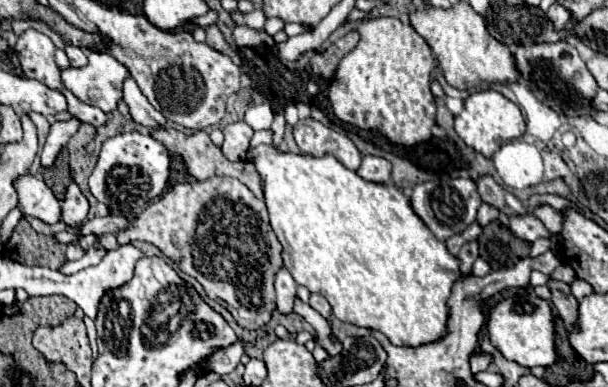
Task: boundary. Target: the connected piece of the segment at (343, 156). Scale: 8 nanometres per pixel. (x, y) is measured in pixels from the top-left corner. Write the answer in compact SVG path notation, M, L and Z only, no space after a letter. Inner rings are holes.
M315 118L299 120L293 126L293 136L303 154L323 156L325 152L329 152L351 170L357 170L361 164L361 152L357 150L353 140L341 132L335 132L333 128L327 128Z

